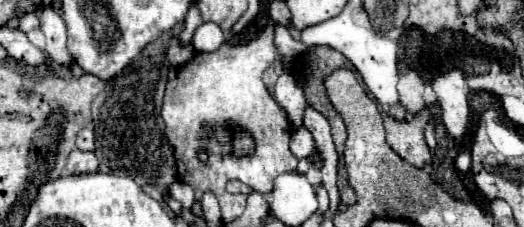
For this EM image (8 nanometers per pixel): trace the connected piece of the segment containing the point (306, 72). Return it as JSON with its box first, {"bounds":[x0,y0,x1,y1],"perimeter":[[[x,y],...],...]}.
{"bounds":[296,45,356,205],"perimeter":[[[320,45],[310,47],[310,49],[296,61],[296,69],[298,69],[298,73],[300,73],[302,81],[304,81],[306,103],[312,105],[312,107],[314,107],[316,111],[320,111],[322,115],[326,115],[326,119],[330,121],[330,127],[332,127],[332,139],[334,139],[334,145],[336,145],[336,151],[338,151],[338,187],[340,187],[342,203],[354,205],[354,203],[356,203],[356,193],[354,193],[354,189],[348,185],[348,173],[346,173],[346,169],[344,169],[344,141],[346,141],[346,137],[348,137],[346,125],[344,125],[340,113],[336,113],[336,109],[332,107],[332,103],[328,101],[328,95],[326,95],[326,89],[324,89],[324,77],[330,75],[334,69],[340,69],[340,67],[344,67],[344,69],[354,69],[352,63],[350,63],[342,53],[338,53],[338,51],[334,51],[334,49],[328,49],[328,47],[320,47]]]}

